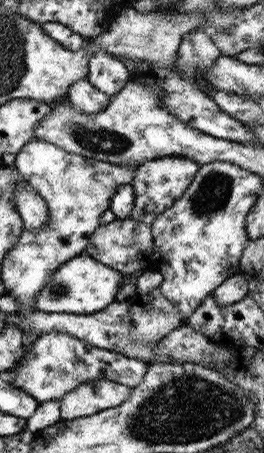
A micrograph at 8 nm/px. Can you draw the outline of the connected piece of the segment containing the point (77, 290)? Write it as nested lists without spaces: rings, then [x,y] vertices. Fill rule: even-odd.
[[[87,253],[73,257],[62,264],[52,276],[52,280],[38,294],[36,302],[29,310],[39,312],[63,312],[73,315],[89,315],[104,311],[115,303],[115,296],[123,284],[123,276],[116,269],[95,260]]]

